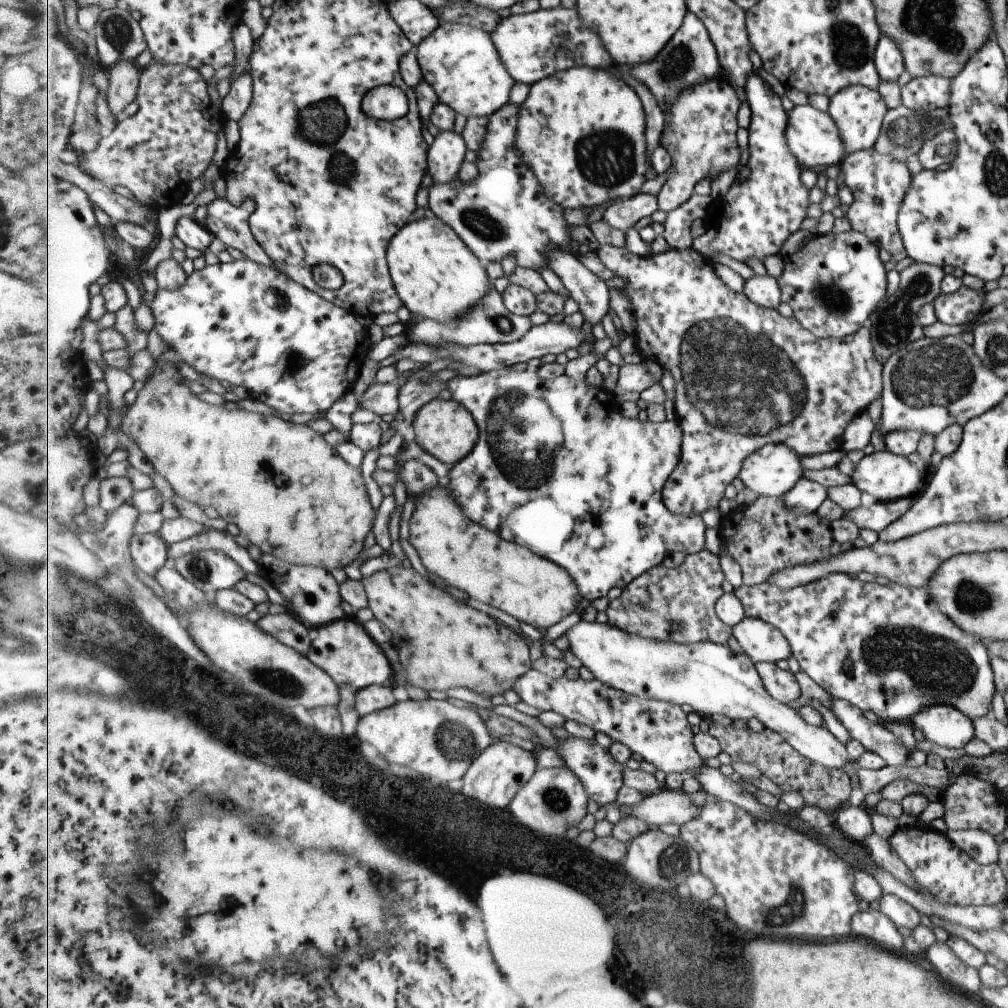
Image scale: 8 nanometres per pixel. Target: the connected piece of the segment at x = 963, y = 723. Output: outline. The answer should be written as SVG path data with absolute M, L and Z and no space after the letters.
M946 704L922 708L909 723L926 739L945 748L964 748L975 737L972 719Z

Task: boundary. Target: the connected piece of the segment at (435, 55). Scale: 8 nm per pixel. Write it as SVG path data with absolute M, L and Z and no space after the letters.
M441 22L441 27L416 50L425 79L434 86L441 102L452 106L458 114L468 119L491 117L510 102L517 80L502 62L492 33L462 23Z

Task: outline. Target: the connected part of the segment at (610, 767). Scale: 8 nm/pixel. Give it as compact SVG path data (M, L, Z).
M570 736L567 740L559 740L558 752L562 758L566 758L566 764L582 778L586 784L592 800L599 802L600 805L610 804L618 800L620 790L624 788L625 764L620 764L610 750L606 750L598 740L584 740L575 736Z

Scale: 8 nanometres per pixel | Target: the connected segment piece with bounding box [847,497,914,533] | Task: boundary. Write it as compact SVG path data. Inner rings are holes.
M904 498L895 501L878 502L870 507L860 506L856 510L847 512L858 528L867 528L880 532L901 516L904 516L910 507L914 504L914 498Z

